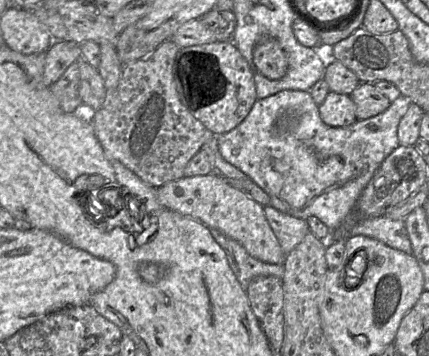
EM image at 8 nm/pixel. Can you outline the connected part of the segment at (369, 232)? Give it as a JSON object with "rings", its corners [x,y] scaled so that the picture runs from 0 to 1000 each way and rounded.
{"rings":[[[900,607],[848,612],[816,643],[816,663],[832,660],[883,674],[911,697],[963,716],[942,618],[916,618]]]}

